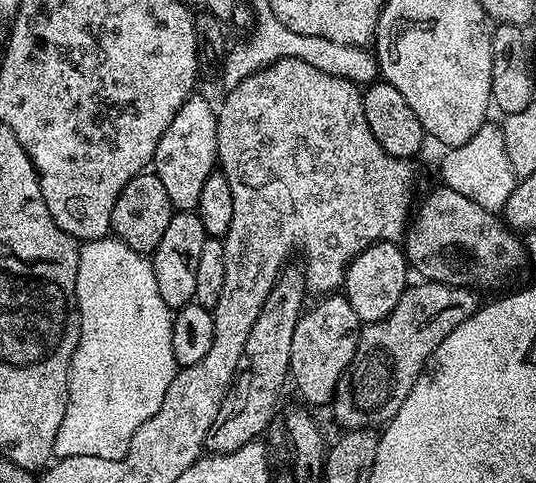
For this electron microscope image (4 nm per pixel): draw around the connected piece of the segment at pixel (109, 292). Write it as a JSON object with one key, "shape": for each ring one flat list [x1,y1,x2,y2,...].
{"shape":[[115,236,85,241,78,256,76,306,80,309,80,342,68,369,68,407,58,428,57,459,70,456,98,456,119,462,128,454,134,432,146,420,156,417,178,369,172,343,173,311,158,292,151,261]]}

